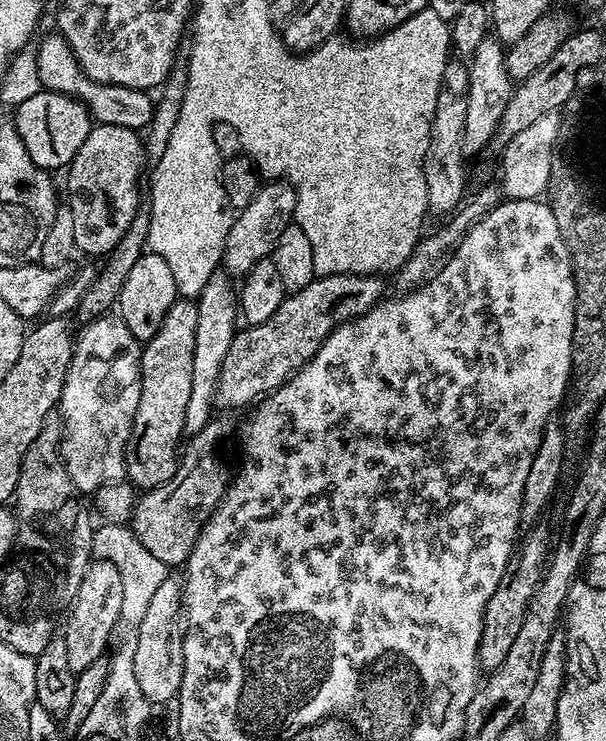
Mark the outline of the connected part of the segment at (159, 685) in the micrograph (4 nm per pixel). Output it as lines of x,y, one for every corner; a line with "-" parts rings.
169,578
154,590
150,598
150,606
146,606
146,615
143,616
141,629
138,630
138,642
134,653
134,677
138,680
138,687
152,706
164,704
167,700
177,699
182,686
182,674
184,673
184,629
182,623
182,605
180,602
181,581

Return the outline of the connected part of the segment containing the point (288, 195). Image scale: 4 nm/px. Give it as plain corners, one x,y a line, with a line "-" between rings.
261,183
251,202
239,209
238,215
232,221
224,247
223,267
233,277
240,278
251,272
254,265
269,259
282,230
286,230
293,223
295,214
296,192
291,184

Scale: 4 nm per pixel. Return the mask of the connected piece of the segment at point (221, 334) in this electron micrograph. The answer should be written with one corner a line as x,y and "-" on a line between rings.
218,270
210,274
210,282
195,301
198,310
198,326
194,330
194,374
190,374
190,403
186,406
184,436
191,438
200,433
214,416
214,401
218,374
222,362
230,351
230,342
234,342
238,331
238,292
233,277
227,271

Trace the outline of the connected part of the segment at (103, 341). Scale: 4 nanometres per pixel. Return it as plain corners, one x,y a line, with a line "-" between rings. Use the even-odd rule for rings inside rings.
105,314
83,325
72,349
72,361
62,386
58,411
62,421
62,459
77,492
94,494
102,486
125,479
124,449
132,436
132,423
140,401
141,341
130,334
126,322
119,315

